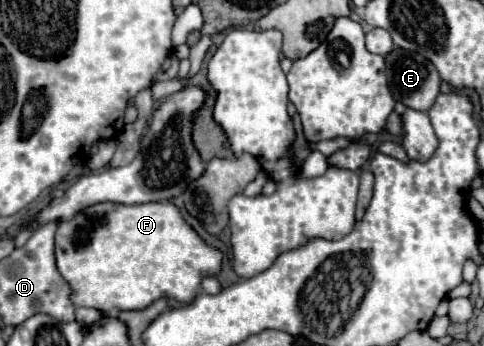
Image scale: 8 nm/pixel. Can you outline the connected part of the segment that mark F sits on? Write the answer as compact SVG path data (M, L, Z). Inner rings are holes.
M105 201L79 211L69 221L59 223L55 235L55 257L59 271L67 277L67 281L71 281L71 289L75 289L75 297L71 297L75 305L109 313L115 309L139 311L161 297L171 297L185 305L193 303L201 289L201 281L221 273L223 251L207 245L173 203L121 205Z

